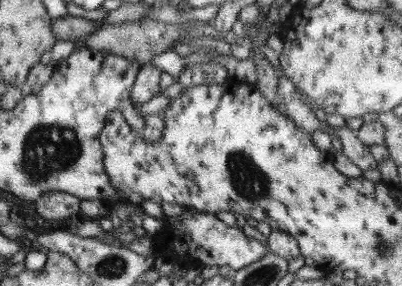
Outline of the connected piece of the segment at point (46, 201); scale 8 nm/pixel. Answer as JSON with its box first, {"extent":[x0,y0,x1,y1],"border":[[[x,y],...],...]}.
{"extent":[34,191,81,223],"border":[[[49,191],[43,193],[34,203],[39,216],[57,223],[60,218],[75,215],[80,210],[81,201],[65,191]]]}

